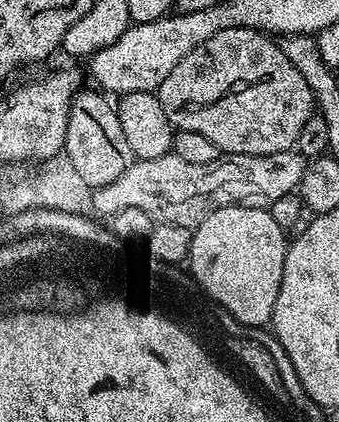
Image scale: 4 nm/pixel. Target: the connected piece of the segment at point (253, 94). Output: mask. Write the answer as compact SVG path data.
M184 55L184 59L172 67L168 79L164 79L164 83L160 83L156 90L158 98L164 107L164 115L168 115L175 130L197 131L212 139L212 143L216 143L223 154L272 155L276 151L294 149L304 123L315 116L314 92L308 87L305 77L290 62L286 65L286 75L276 75L276 91L270 85L270 79L240 79L222 91L222 117L220 111L214 109L204 109L202 113L190 111L188 101L180 101L176 93L190 87L186 85L186 79L192 71L192 63L194 61Z

